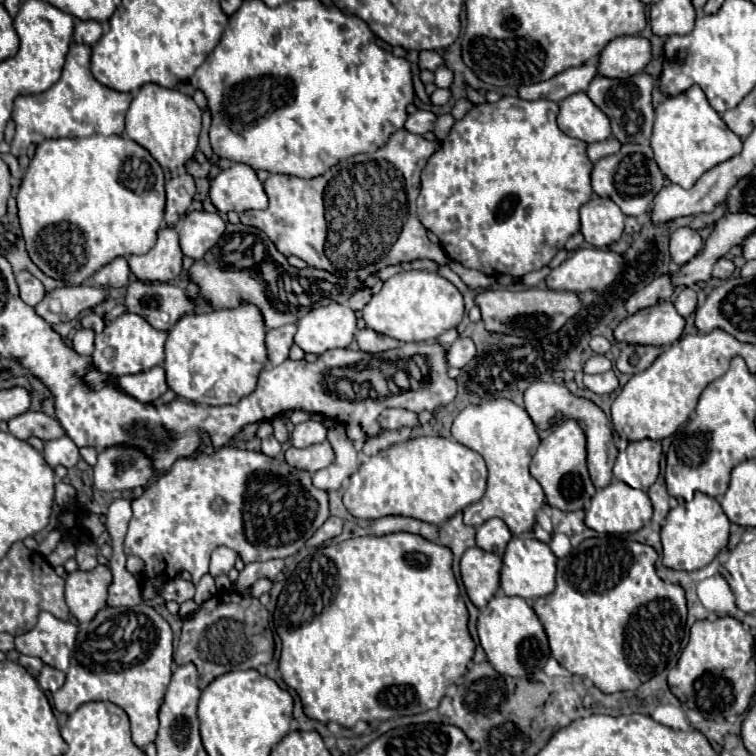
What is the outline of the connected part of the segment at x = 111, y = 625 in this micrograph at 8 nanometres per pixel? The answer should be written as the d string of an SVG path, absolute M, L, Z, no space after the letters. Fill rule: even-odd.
M107 605L93 617L91 623L81 625L79 629L65 685L53 695L55 709L73 713L79 705L89 701L111 701L125 709L125 713L129 715L133 743L137 747L145 747L157 737L157 713L171 681L171 663L171 627L151 605ZM113 633L117 633L117 643L113 641Z

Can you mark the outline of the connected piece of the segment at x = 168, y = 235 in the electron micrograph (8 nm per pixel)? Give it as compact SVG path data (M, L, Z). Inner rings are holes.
M163 227L157 233L155 247L145 255L131 255L127 259L131 273L141 281L173 281L181 275L181 247L179 235L173 227Z

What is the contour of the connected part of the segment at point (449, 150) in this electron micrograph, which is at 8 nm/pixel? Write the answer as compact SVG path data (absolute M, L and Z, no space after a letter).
M501 97L497 103L475 105L471 111L467 111L467 115L463 119L455 121L449 135L441 141L441 147L429 157L429 161L421 173L421 191L417 197L419 221L423 223L425 229L429 229L431 233L435 233L439 237L439 243L449 259L461 263L463 267L477 269L487 275L511 275L513 279L519 279L521 275L525 275L529 271L537 271L541 267L549 265L549 261L555 257L555 253L565 247L567 239L579 231L579 209L593 197L593 189L591 189L593 163L589 161L587 151L585 151L587 143L565 135L557 127L557 111L559 111L559 103L549 101L549 99L523 101L519 97Z

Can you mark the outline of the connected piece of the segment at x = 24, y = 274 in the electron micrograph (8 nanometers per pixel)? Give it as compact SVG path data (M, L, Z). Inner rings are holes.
M21 271L17 273L17 285L19 285L19 293L21 293L21 299L27 303L27 305L37 305L43 297L45 297L45 289L43 289L43 283L33 277L29 271Z

